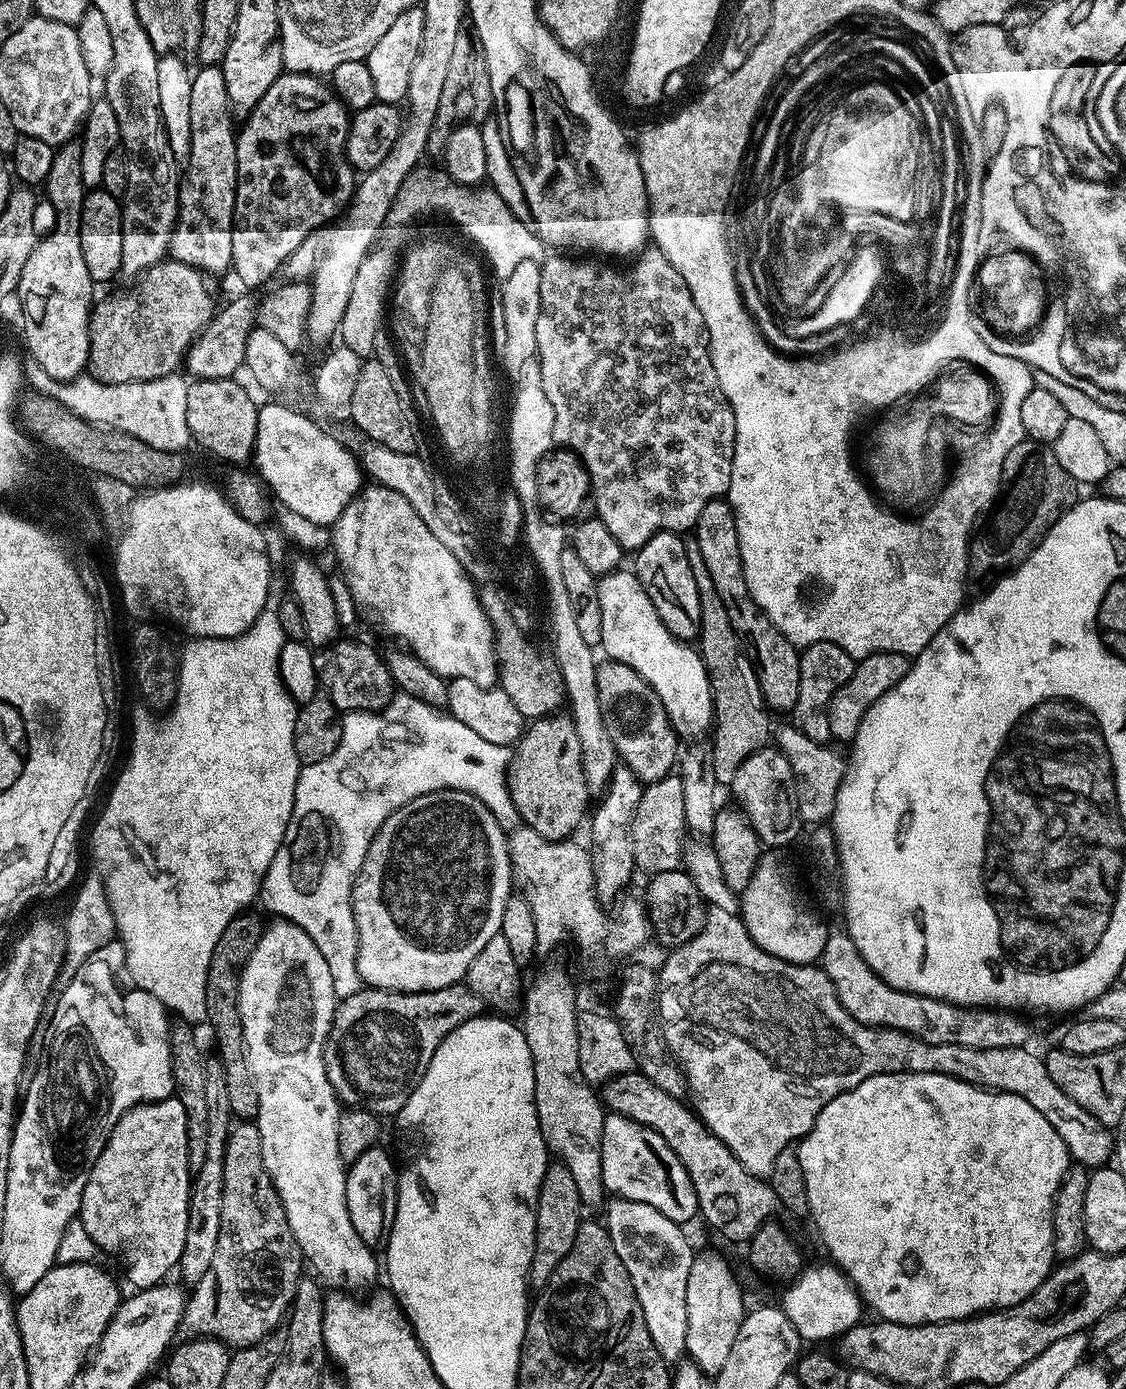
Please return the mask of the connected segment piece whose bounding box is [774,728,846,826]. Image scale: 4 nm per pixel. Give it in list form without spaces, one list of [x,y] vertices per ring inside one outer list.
[[[784,728],[777,736],[775,733],[774,740],[796,775],[796,801],[800,803],[801,821],[808,823],[809,820],[812,826],[827,821],[836,808],[838,792],[844,782],[845,757],[843,760],[834,749],[811,740],[800,728]]]

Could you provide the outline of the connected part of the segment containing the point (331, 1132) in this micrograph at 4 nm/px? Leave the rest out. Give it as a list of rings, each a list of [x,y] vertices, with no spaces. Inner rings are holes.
[[[287,918],[269,923],[256,949],[250,954],[244,973],[240,975],[240,992],[236,996],[236,1011],[240,1013],[244,1035],[244,1056],[258,1094],[258,1114],[255,1123],[262,1138],[262,1162],[272,1185],[280,1193],[290,1230],[303,1252],[303,1259],[336,1290],[368,1288],[376,1280],[378,1260],[373,1249],[358,1238],[346,1210],[345,1161],[340,1159],[338,1130],[341,1101],[336,1091],[328,1087],[324,1071],[324,1044],[328,1041],[338,997],[330,966],[318,946],[298,924]]]

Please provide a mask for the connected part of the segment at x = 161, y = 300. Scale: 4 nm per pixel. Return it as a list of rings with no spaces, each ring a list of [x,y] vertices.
[[[173,258],[165,259],[168,268],[154,265],[156,272],[148,269],[139,277],[138,282],[129,292],[120,292],[117,296],[108,296],[105,300],[97,299],[88,317],[88,368],[91,375],[102,383],[138,382],[139,380],[162,379],[172,373],[179,373],[185,363],[192,341],[204,331],[212,319],[200,304],[192,304],[192,288],[184,280],[192,280],[188,264],[180,268],[182,261]]]

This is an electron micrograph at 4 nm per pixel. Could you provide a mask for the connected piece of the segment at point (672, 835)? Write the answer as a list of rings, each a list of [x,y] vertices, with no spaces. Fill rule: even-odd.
[[[673,774],[651,781],[638,802],[638,810],[632,823],[632,845],[637,869],[645,868],[648,874],[679,869],[685,859],[684,834],[686,835],[687,827],[681,777]]]

